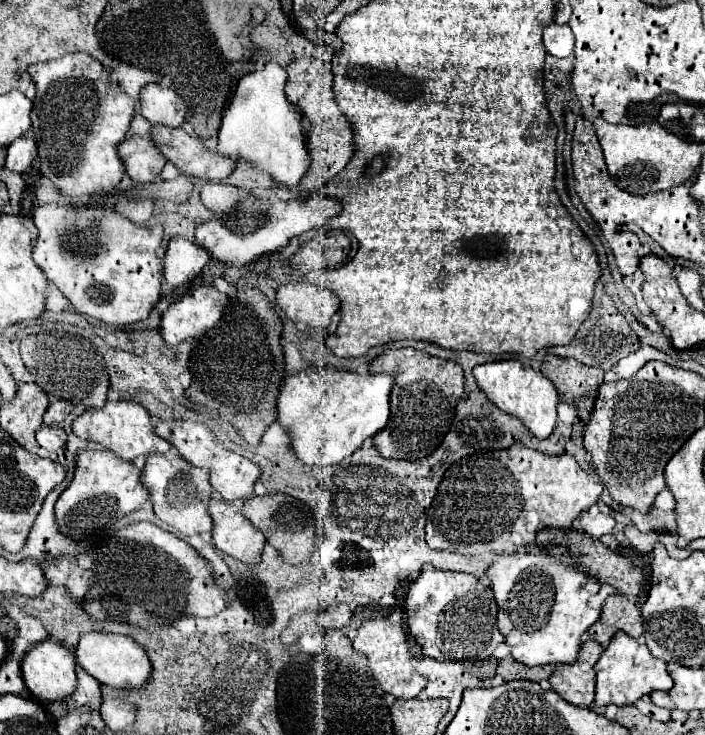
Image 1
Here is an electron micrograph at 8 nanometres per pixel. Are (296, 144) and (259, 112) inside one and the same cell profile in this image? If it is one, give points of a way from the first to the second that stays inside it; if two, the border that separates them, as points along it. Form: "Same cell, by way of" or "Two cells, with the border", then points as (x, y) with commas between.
Same cell, by way of (280, 132)

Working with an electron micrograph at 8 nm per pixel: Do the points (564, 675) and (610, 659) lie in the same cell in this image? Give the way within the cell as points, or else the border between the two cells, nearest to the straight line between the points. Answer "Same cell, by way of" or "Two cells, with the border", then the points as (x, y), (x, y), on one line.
Two cells, with the border (593, 704), (596, 692), (596, 670), (594, 669), (594, 665), (596, 665), (596, 663), (598, 662), (598, 659), (602, 654), (603, 648)

